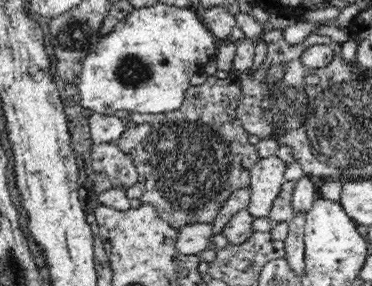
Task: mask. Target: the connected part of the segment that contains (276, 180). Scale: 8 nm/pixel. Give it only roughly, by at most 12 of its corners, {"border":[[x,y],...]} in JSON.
{"border":[[277,155],[250,170],[253,218],[269,216],[287,166]]}

